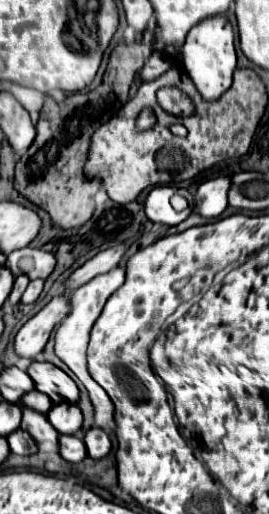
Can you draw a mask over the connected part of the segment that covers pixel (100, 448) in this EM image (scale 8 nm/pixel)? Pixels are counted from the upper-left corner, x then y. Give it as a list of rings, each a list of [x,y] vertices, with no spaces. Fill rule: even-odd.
[[[92,427],[86,433],[84,443],[86,443],[86,449],[88,449],[88,457],[92,457],[92,459],[102,459],[112,449],[112,443],[110,443],[108,435],[102,429],[96,429],[96,427]]]

